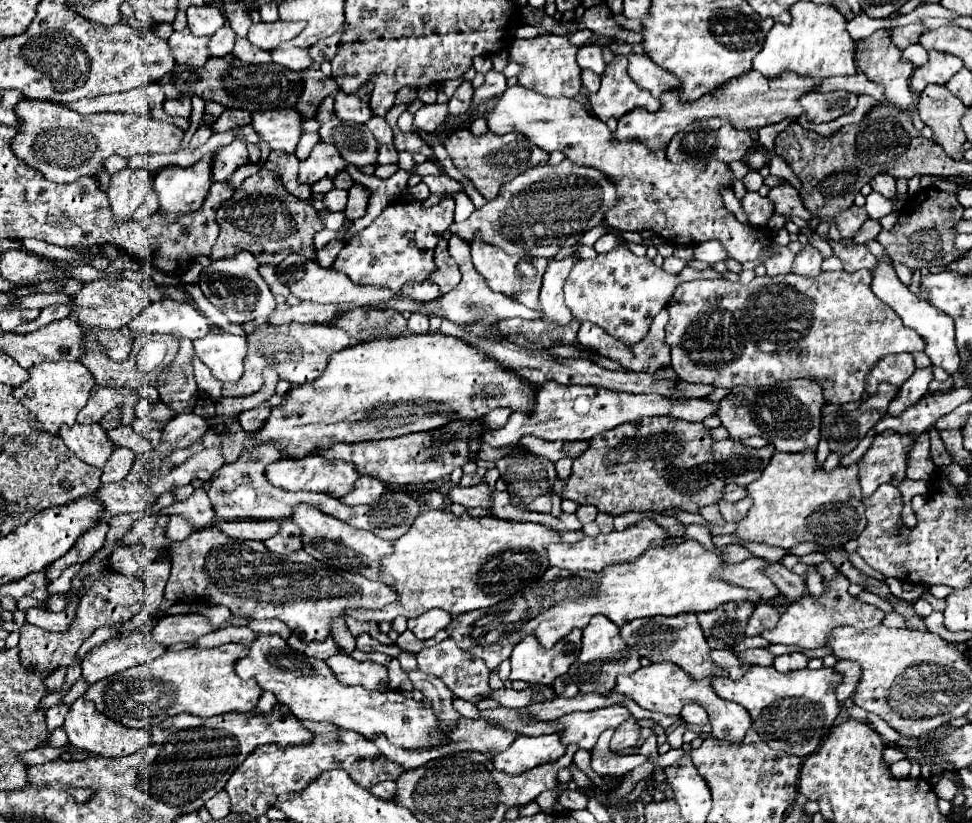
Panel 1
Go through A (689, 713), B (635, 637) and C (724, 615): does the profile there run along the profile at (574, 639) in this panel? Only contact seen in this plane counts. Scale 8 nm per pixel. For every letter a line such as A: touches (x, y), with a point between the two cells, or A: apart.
A: apart
B: apart
C: apart

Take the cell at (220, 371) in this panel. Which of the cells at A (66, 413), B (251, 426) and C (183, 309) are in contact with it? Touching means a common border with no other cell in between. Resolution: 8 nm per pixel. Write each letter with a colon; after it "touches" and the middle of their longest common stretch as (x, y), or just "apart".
A: apart
B: apart
C: touches (203, 335)

